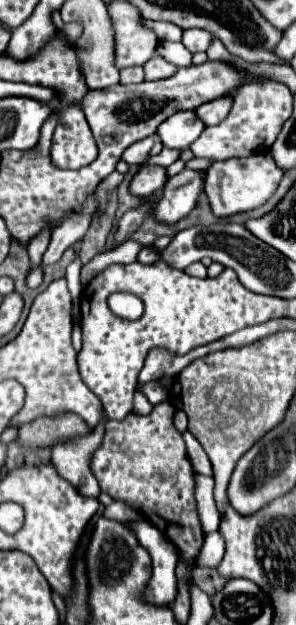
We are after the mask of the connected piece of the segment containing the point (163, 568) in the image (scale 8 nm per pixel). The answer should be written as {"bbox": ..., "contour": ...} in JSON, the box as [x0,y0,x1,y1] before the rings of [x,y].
{"bbox":[127,522,177,606],"contour":[[[127,522],[127,526],[135,532],[141,546],[149,552],[153,560],[153,576],[147,584],[145,598],[159,606],[167,606],[173,602],[177,592],[177,580],[173,578],[173,566],[177,564],[177,548],[159,532],[151,522]]]}

